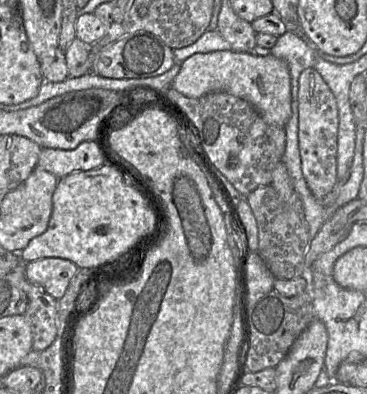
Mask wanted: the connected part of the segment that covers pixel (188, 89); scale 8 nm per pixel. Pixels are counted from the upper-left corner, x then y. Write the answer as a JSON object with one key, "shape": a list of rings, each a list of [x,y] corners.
{"shape":[[[233,50],[196,53],[181,62],[171,87],[191,98],[213,92],[225,92],[239,97],[252,104],[271,125],[284,127],[292,115],[289,68],[285,61],[272,54],[260,56]]]}

